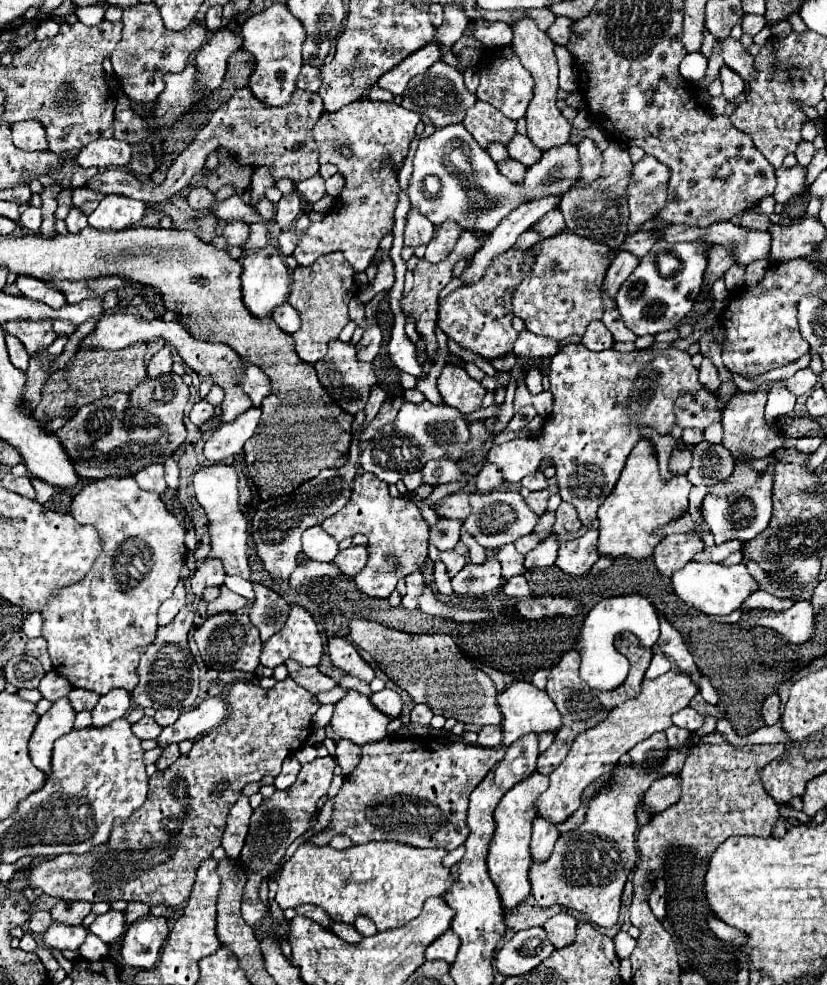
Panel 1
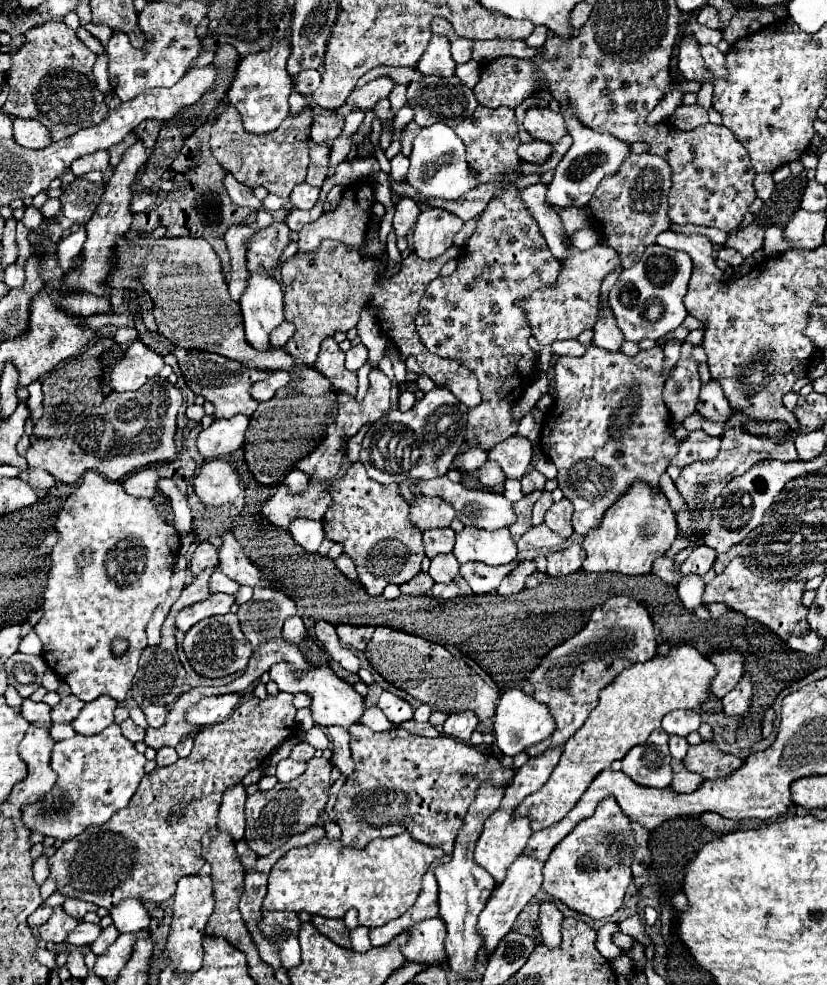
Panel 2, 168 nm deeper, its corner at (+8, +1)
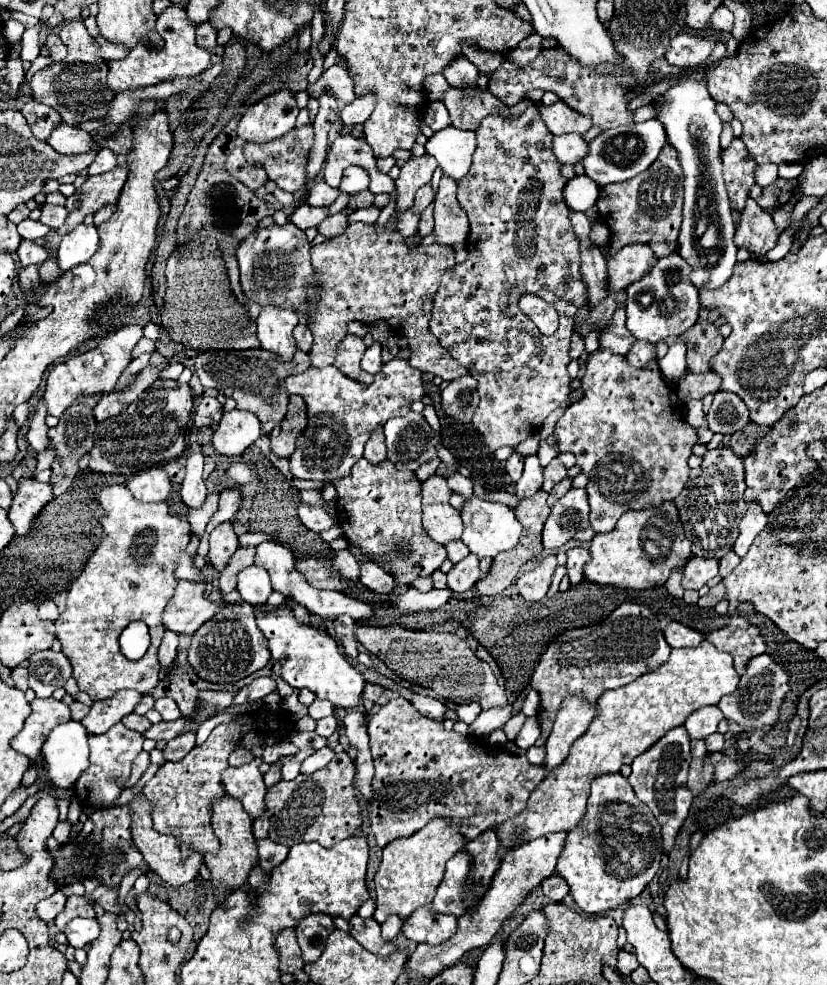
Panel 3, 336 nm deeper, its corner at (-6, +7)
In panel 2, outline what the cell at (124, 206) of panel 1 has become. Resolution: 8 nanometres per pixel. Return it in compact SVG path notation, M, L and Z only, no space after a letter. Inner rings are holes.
M81 226L77 232L71 232L69 236L65 236L65 240L59 242L59 248L57 248L59 266L65 272L71 268L71 258L83 250L83 242L85 242L85 226Z

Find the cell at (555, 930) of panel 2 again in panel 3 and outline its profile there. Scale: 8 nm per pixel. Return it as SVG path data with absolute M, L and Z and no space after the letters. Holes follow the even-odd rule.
M553 874L551 878L543 880L541 888L543 888L543 894L553 902L561 902L569 894L569 886L567 882L563 882L563 878L559 878L559 874Z

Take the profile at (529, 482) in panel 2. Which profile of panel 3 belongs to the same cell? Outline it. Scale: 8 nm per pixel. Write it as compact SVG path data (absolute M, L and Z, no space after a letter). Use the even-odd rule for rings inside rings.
M553 458L551 464L543 470L543 490L545 490L545 492L551 492L551 488L553 488L557 482L561 482L563 476L567 476L567 468L565 468L557 458Z

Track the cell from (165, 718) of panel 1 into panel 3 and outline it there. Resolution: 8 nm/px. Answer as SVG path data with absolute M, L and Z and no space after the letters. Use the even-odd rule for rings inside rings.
M157 698L155 700L155 710L163 716L163 720L175 720L181 718L181 710L177 708L173 698Z

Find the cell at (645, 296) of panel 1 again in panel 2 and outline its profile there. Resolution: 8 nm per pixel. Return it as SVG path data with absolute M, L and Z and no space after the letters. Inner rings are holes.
M653 244L645 250L643 258L629 270L623 270L617 278L615 286L609 292L609 306L617 318L617 326L621 328L625 340L639 342L643 338L657 340L663 334L675 330L685 320L685 292L687 282L691 278L691 258L685 252L661 248Z

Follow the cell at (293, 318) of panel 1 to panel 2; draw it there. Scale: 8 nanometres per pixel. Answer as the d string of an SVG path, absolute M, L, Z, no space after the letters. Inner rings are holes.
M281 322L273 332L271 332L271 346L285 346L285 342L293 336L293 332L295 332L295 326L293 326L293 322Z

